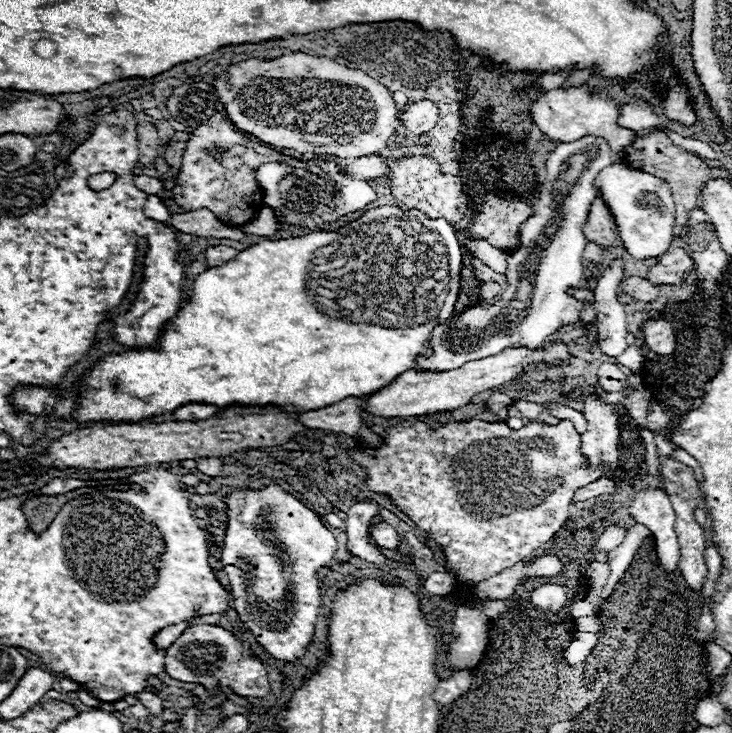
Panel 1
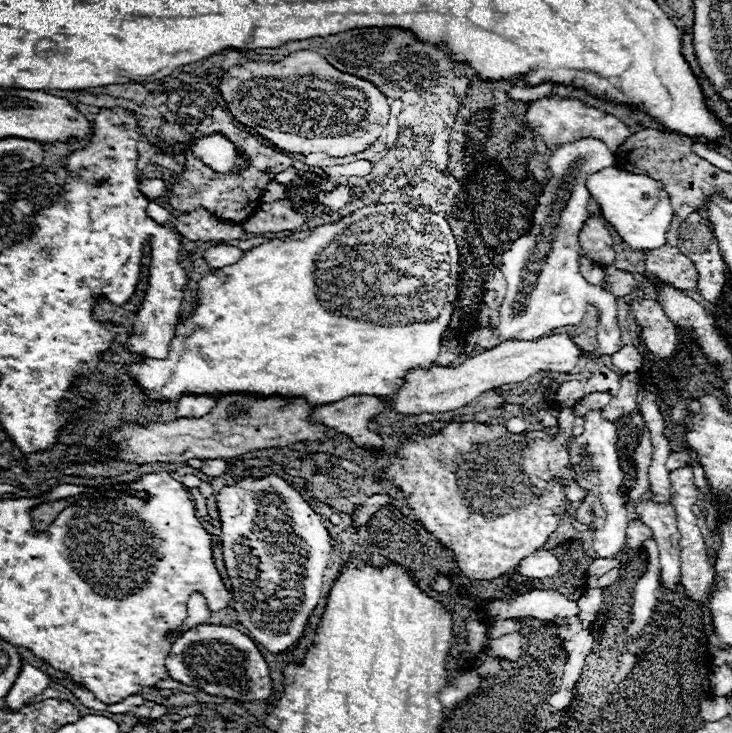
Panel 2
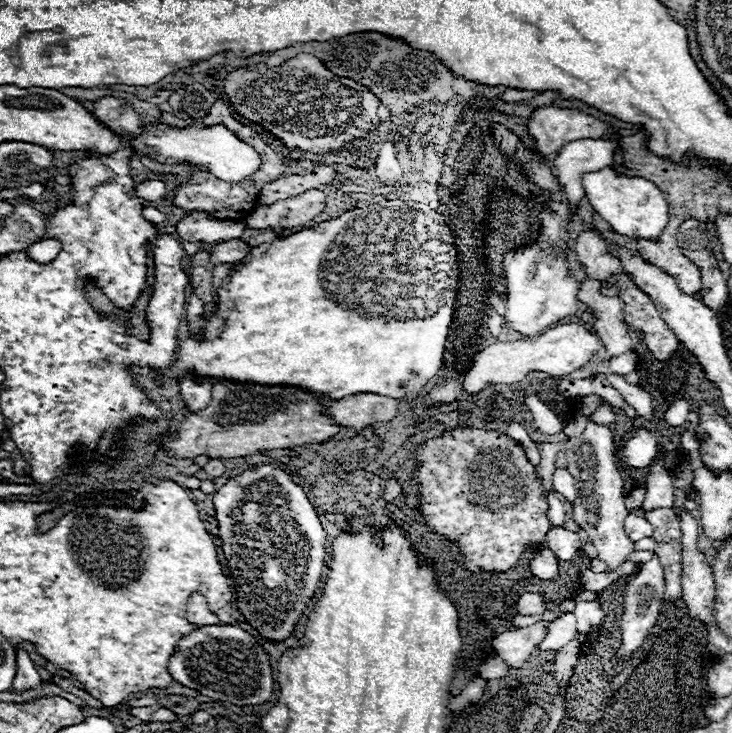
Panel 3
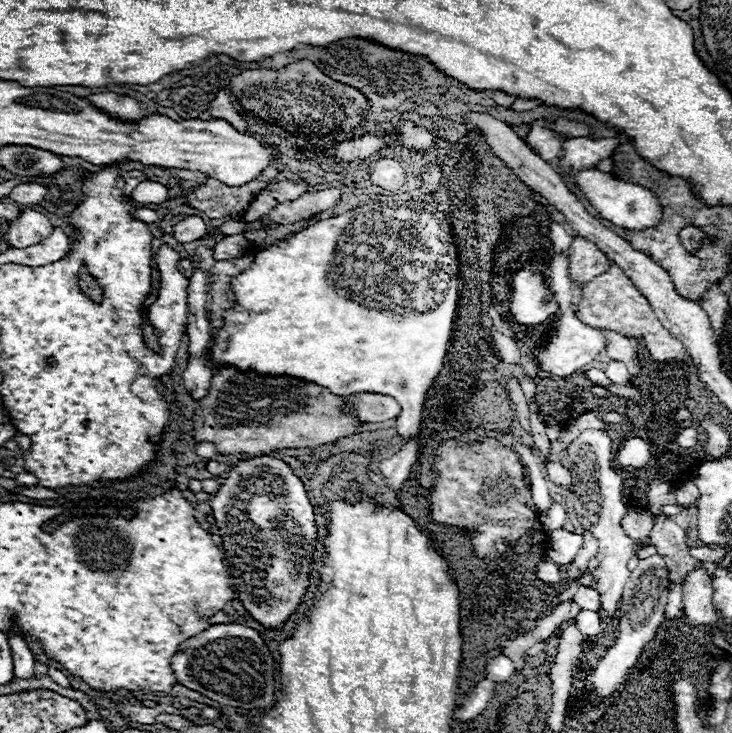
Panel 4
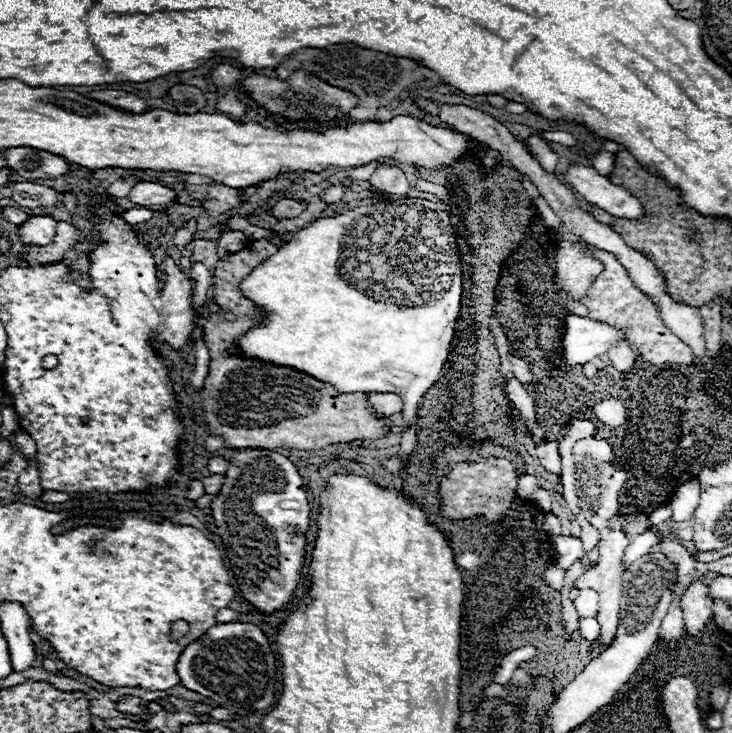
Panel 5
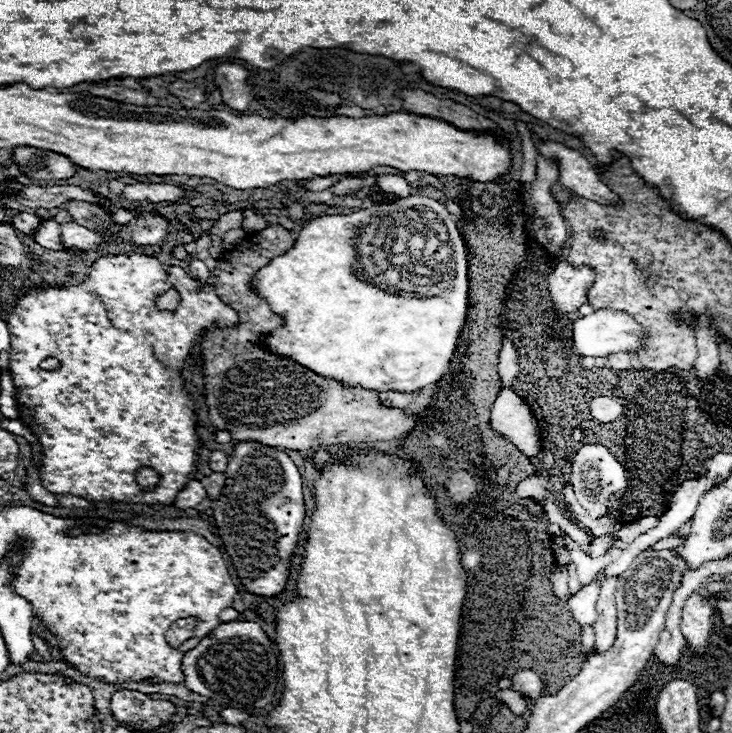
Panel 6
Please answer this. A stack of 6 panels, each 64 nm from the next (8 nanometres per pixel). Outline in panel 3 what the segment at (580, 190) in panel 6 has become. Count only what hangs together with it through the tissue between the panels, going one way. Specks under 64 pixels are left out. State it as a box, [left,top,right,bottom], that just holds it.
[582,168,668,240]

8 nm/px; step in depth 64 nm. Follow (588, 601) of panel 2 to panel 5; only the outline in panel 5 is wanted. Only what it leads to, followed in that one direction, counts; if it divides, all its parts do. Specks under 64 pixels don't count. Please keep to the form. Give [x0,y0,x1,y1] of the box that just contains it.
[579,618,600,642]

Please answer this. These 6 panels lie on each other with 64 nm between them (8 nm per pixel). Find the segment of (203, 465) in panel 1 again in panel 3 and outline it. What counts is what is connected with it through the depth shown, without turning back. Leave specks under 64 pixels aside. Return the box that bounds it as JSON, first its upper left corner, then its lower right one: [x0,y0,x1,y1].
[204,460,226,478]

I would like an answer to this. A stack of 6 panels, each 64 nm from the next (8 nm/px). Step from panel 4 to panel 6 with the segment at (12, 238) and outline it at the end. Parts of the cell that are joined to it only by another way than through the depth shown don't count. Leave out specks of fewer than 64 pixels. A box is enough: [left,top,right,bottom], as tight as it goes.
[32,218,64,250]

